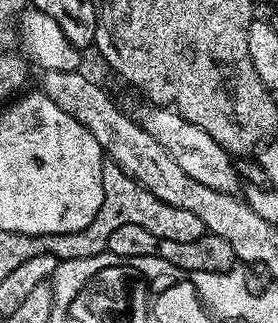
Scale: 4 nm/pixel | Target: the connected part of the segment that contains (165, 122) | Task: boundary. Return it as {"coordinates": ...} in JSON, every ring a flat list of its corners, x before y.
{"coordinates":[[150,108,140,118,140,125,154,137,160,148,164,148,164,152,168,152,168,156,172,156,172,160,176,160,176,164,180,164,180,168,184,168,188,176,192,176,192,180,200,180,200,184,216,188,216,192,232,195,239,193,238,174,230,163,233,162,231,155,224,148,220,148,220,144,216,144,216,140,212,140,212,136,208,136,204,128,188,124,188,120,184,120,176,112,161,108]]}

